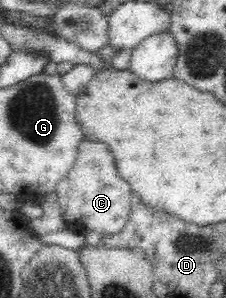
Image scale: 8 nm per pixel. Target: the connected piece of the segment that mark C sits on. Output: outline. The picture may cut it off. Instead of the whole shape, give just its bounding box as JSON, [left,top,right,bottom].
[56,139,131,235]

